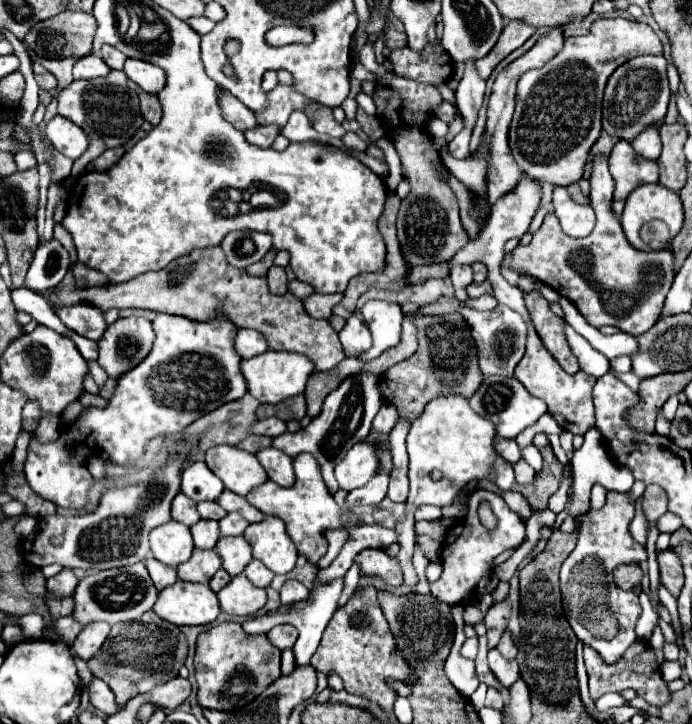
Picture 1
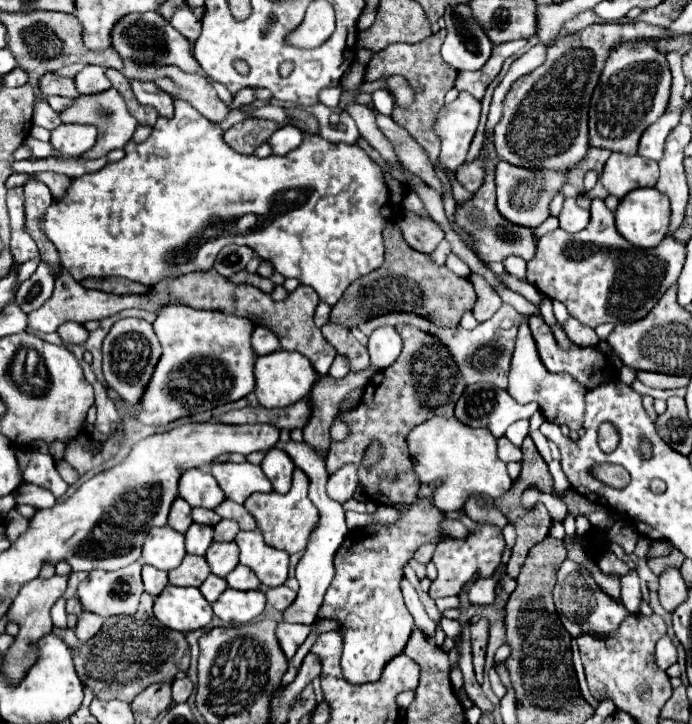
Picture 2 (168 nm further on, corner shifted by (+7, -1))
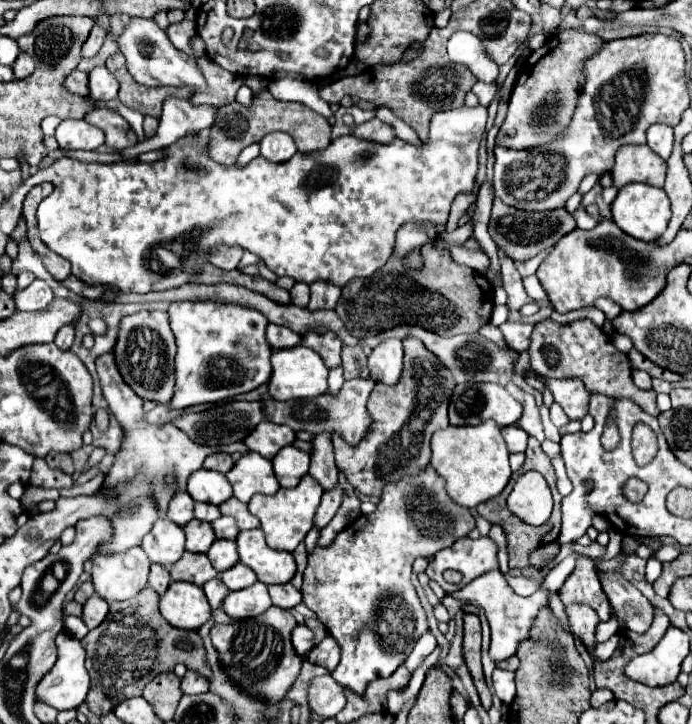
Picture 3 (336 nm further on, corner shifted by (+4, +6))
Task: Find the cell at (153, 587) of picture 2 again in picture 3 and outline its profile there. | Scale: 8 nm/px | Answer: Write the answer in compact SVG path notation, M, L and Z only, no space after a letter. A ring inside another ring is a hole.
M151 565L151 573L149 573L149 587L153 591L157 591L159 595L163 595L167 591L167 587L171 585L171 577L169 571L163 565Z

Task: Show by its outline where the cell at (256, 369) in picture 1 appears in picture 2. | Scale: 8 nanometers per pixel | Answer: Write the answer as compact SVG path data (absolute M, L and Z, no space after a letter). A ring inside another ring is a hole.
M276 350L266 356L258 356L254 360L254 394L264 408L282 408L294 404L308 396L308 388L312 388L312 380L316 380L316 370L312 368L310 360L304 358L300 352L286 352Z

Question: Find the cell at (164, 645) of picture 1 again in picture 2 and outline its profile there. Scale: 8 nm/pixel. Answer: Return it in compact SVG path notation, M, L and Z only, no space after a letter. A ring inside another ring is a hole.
M144 594L140 608L134 616L112 616L104 620L104 626L100 628L100 632L84 644L76 640L72 630L52 628L52 634L68 642L80 680L88 684L100 700L116 698L116 700L132 702L150 684L156 684L156 682L172 684L176 672L188 670L190 648L184 634L162 626L154 618L152 600L154 598L150 594Z

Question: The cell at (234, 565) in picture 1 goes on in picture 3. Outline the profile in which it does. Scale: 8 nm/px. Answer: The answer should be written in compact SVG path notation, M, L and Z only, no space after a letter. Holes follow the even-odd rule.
M217 539L211 545L211 549L207 551L207 557L217 571L227 571L239 561L237 559L237 545L235 545L235 541L229 541L229 539Z

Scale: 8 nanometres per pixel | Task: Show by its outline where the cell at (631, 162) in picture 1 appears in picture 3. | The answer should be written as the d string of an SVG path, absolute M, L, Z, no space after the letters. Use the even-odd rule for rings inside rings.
M623 145L615 155L615 167L611 175L613 185L619 189L633 181L663 187L665 161L647 145Z

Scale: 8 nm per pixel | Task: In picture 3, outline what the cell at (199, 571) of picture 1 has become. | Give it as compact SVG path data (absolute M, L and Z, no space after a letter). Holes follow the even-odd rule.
M185 551L183 557L171 565L169 573L171 573L173 581L189 581L199 587L203 587L207 581L219 577L219 571L213 569L207 555L197 555L197 553L189 553L189 551Z

